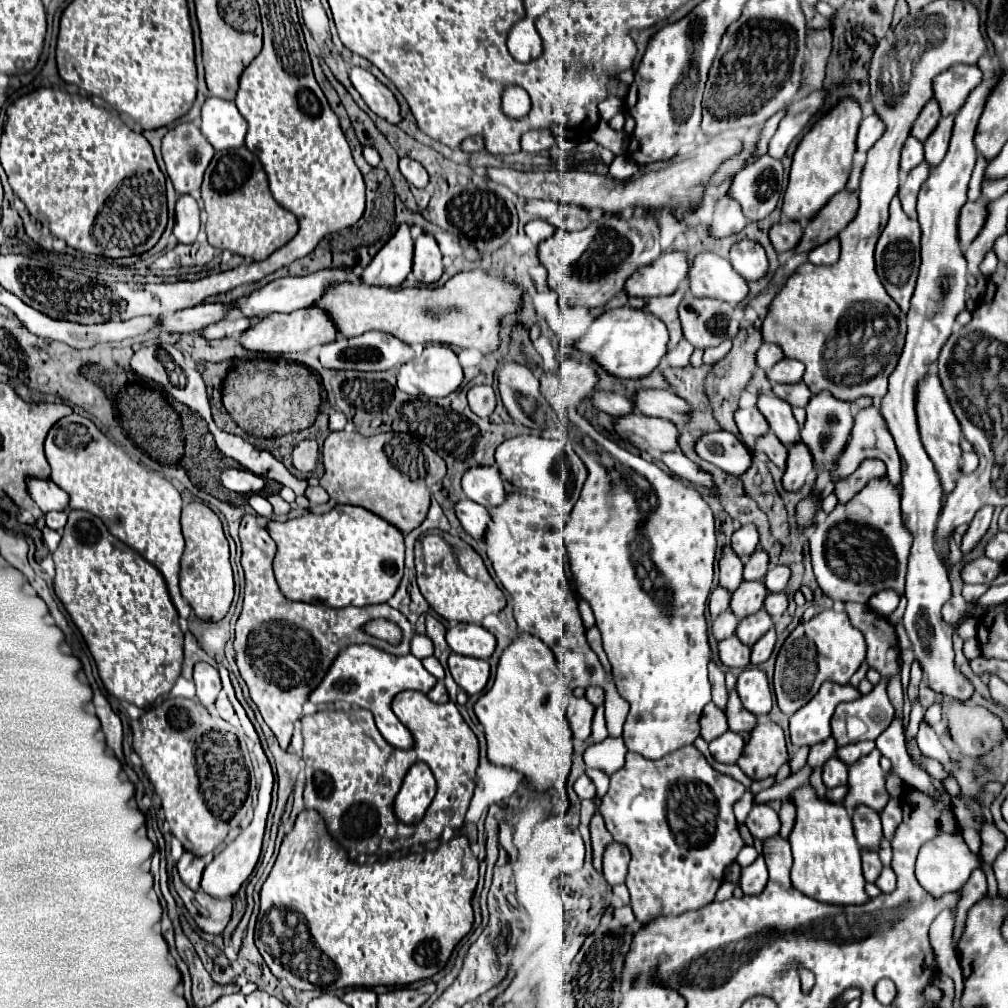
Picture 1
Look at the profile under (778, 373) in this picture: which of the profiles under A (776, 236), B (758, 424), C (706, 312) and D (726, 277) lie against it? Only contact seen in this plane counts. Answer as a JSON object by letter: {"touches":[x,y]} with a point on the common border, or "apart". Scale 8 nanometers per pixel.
{"A":"apart","B":"apart","C":"apart","D":"apart"}

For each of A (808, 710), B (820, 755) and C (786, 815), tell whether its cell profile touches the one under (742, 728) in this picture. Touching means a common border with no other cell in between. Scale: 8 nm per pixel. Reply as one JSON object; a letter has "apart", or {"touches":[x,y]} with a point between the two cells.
{"A":"apart","B":"apart","C":"apart"}

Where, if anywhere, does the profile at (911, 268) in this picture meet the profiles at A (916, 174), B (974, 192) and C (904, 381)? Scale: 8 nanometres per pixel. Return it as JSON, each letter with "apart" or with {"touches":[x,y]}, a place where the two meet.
{"A":{"touches":[903,209]},"B":"apart","C":{"touches":[919,265]}}

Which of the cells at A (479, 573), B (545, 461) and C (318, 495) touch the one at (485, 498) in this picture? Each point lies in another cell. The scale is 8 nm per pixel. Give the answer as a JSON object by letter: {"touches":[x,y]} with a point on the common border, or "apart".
{"A":"apart","B":{"touches":[498,470]},"C":"apart"}

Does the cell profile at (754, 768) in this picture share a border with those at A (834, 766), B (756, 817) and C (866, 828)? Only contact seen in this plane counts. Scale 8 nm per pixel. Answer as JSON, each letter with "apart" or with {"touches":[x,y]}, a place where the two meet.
{"A":"apart","B":"apart","C":"apart"}

